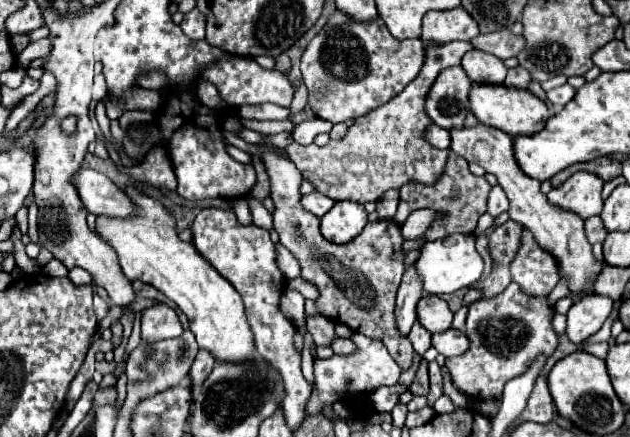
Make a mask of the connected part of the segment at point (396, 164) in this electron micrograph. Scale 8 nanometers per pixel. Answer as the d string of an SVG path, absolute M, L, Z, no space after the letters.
M469 41L427 47L427 59L421 73L395 99L359 117L341 141L329 141L325 147L317 147L315 143L291 143L285 147L287 157L295 163L303 179L309 181L315 191L333 201L355 201L365 205L369 201L377 201L387 189L399 189L411 179L419 179L419 183L431 183L431 179L443 171L449 151L435 149L423 139L425 127L431 125L431 119L427 119L427 113L423 111L425 95L435 77L447 67L461 65L461 57L471 49L473 47Z

